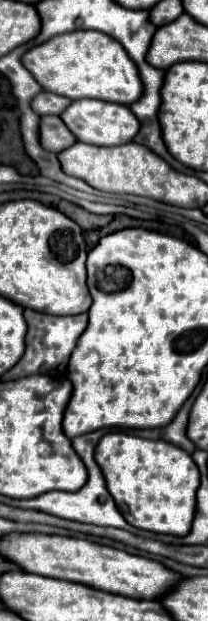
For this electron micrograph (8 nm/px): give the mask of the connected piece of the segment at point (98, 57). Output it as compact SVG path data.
M75 30L63 36L55 36L27 50L21 62L43 90L71 100L97 98L129 106L143 94L137 66L127 56L123 46L97 30Z

